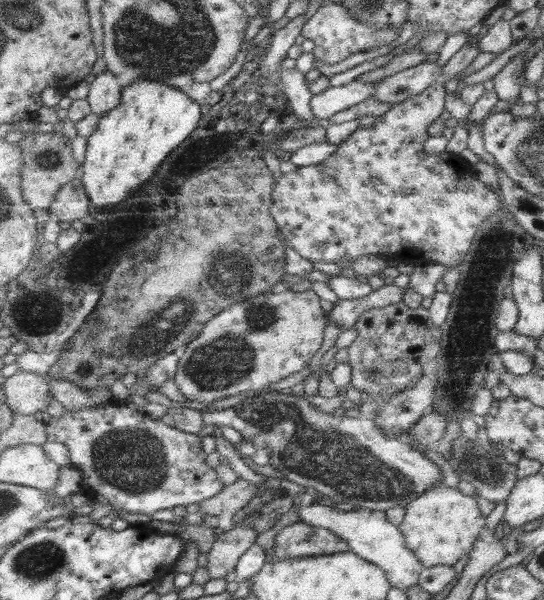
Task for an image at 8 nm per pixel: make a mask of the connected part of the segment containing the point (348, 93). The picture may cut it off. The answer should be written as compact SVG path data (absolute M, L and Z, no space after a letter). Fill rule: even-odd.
M356 80L347 85L341 85L341 87L329 87L313 97L311 106L314 115L328 121L340 111L366 101L373 94L374 87L376 83L362 83Z

